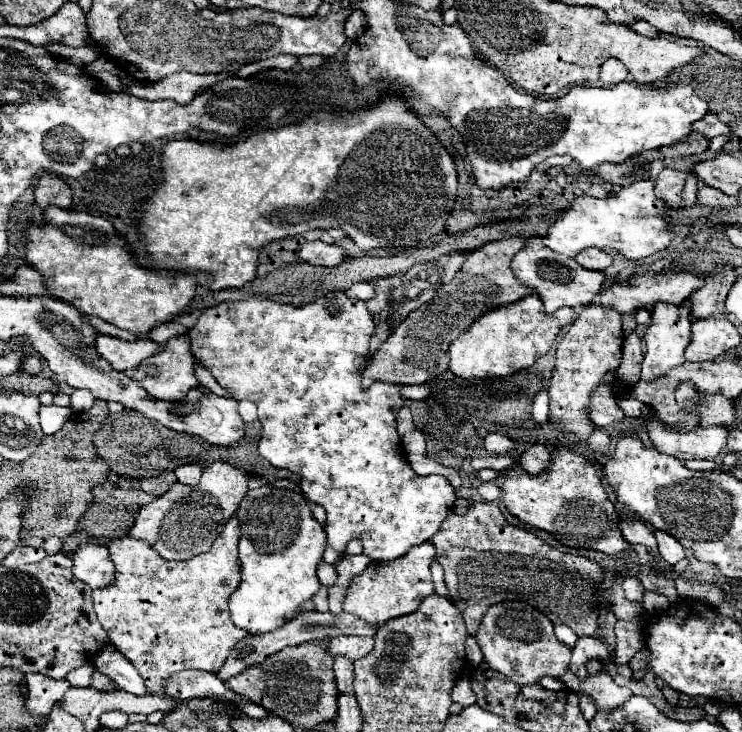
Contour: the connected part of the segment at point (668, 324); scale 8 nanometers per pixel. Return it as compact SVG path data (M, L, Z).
M684 301L682 305L672 305L672 303L656 303L652 309L652 321L644 329L644 343L646 343L646 353L644 353L644 363L642 363L642 381L654 381L656 377L664 375L676 365L682 365L684 359L684 349L690 343L690 329L692 329L692 303Z

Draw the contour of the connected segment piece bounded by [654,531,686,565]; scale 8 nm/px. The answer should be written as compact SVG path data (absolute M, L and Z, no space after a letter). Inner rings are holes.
M656 531L654 537L656 537L656 541L658 541L658 551L660 551L660 555L662 555L662 559L664 559L666 563L676 565L678 561L684 559L684 555L686 555L686 553L684 553L684 547L682 547L674 537L670 537L670 535L664 533L664 531Z

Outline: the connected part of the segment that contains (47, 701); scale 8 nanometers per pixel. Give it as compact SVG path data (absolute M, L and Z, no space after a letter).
M42 673L26 675L26 685L28 685L26 707L34 715L50 715L52 705L58 703L60 697L68 691L66 681L54 681L52 677L46 677Z

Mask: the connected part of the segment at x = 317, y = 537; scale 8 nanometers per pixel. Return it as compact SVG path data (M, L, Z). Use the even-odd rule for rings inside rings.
M262 487L252 489L236 511L240 521L240 563L242 583L230 597L230 613L234 625L248 629L252 635L278 629L290 621L302 601L308 601L318 589L316 565L322 561L326 531L314 519L310 505L296 489Z

